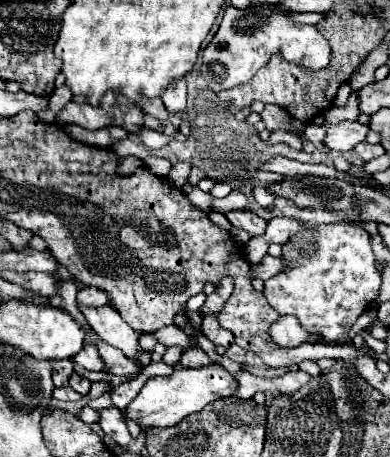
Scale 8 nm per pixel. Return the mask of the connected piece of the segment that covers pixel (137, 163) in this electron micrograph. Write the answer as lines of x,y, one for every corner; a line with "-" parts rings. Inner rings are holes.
126,156
126,158
120,158
120,166
118,166
118,172
120,174
132,174
136,168
144,166
142,160
134,158
134,156

